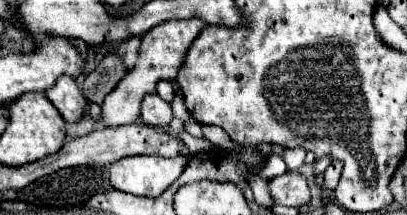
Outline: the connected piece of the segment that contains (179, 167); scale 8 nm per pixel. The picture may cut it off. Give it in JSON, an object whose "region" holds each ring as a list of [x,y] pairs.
{"region":[[[150,155],[124,157],[110,165],[110,183],[114,189],[142,195],[142,197],[158,197],[162,195],[184,171],[188,159],[164,159]]]}

